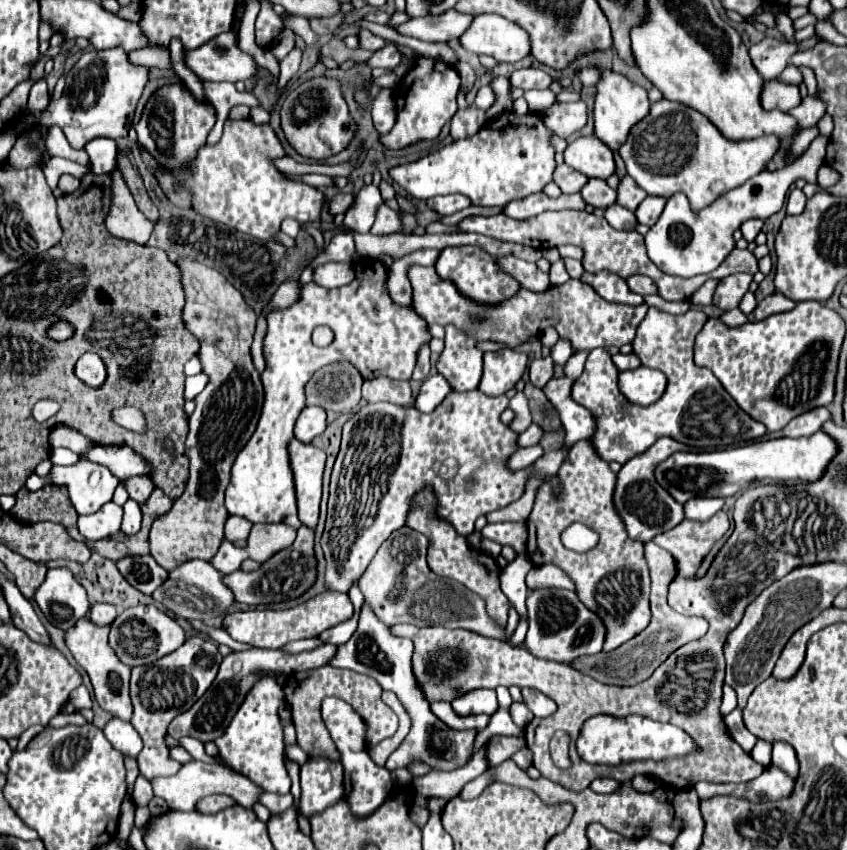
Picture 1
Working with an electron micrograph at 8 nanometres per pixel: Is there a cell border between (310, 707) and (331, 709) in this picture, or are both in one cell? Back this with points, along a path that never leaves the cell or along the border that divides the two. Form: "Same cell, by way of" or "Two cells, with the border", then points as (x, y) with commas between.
Two cells, with the border (337, 749), (322, 719), (321, 706), (328, 697), (337, 697), (342, 699), (342, 701), (346, 701), (356, 713), (360, 714), (367, 727)

